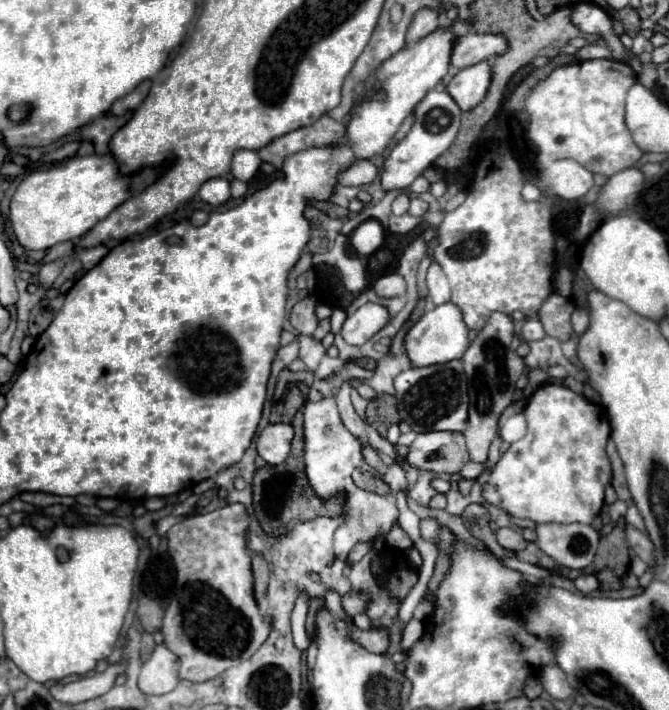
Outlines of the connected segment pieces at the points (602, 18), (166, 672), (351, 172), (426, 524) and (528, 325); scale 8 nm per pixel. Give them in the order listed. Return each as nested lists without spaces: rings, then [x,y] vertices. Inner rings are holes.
[[[577,4],[571,16],[573,24],[579,26],[583,32],[587,34],[601,34],[603,40],[607,42],[607,46],[613,50],[613,58],[615,60],[623,60],[629,66],[633,66],[633,70],[641,70],[641,62],[637,60],[635,54],[631,54],[629,50],[623,48],[619,36],[613,32],[613,24],[611,18],[607,16],[605,10],[601,10],[595,4]]]
[[[157,644],[139,674],[139,688],[145,694],[167,694],[179,684],[179,660],[165,646]]]
[[[363,160],[361,164],[355,164],[357,168],[345,168],[339,172],[337,176],[337,182],[341,186],[363,186],[363,184],[369,184],[377,178],[379,170],[377,166],[371,162],[371,160]]]
[[[433,518],[421,520],[421,536],[425,540],[435,540],[435,534],[439,532],[439,528],[441,528],[441,524],[437,520],[433,520]]]
[[[527,318],[523,322],[521,334],[523,334],[523,338],[527,342],[531,342],[531,340],[541,340],[545,336],[545,330],[543,330],[543,326],[541,326],[541,322],[537,318]]]

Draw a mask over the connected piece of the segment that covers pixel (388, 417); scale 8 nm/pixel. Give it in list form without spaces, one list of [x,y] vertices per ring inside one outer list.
[[[381,394],[375,400],[369,402],[367,406],[367,422],[379,430],[381,436],[387,434],[387,428],[395,422],[399,422],[399,414],[397,414],[397,404],[395,398],[389,394]]]

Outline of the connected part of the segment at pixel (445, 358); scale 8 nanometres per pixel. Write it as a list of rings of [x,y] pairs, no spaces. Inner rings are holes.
[[[445,302],[441,306],[435,306],[433,310],[425,312],[421,320],[407,332],[405,336],[405,350],[409,354],[409,360],[415,366],[431,366],[431,364],[445,364],[455,358],[461,358],[465,350],[469,348],[469,330],[463,322],[461,308],[453,302]]]

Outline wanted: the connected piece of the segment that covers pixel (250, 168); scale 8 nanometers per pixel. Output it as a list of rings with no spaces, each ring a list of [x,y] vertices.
[[[237,150],[233,154],[233,162],[231,162],[231,174],[237,180],[249,182],[253,178],[253,174],[257,174],[260,169],[262,160],[257,158],[255,150]]]

